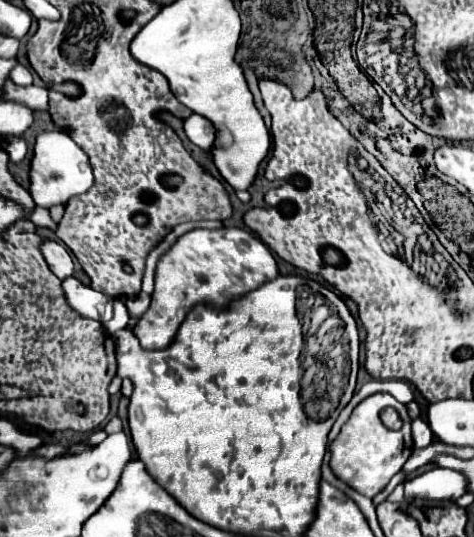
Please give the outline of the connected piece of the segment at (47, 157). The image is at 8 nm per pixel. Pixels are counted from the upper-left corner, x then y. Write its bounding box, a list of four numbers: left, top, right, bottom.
[30,131,94,209]

